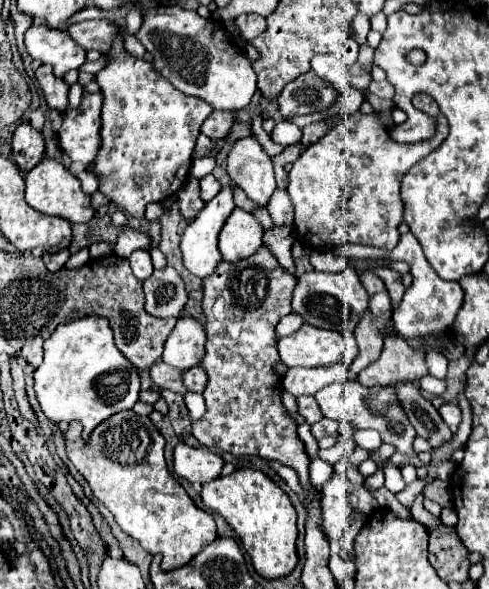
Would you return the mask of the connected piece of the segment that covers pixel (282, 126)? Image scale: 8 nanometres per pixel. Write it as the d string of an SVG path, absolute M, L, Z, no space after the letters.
M281 121L275 125L271 139L275 143L281 143L283 147L289 147L289 145L295 145L301 141L301 129L291 121Z

